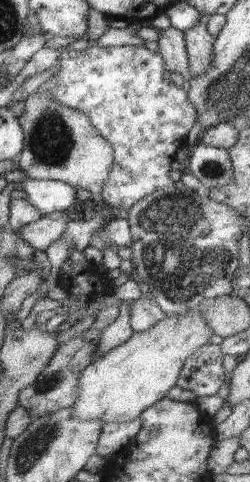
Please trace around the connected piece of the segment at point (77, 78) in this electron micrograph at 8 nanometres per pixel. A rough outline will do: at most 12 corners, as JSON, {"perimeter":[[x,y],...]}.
{"perimeter":[[145,46],[59,54],[42,85],[112,146],[106,209],[173,190],[194,122]]}

